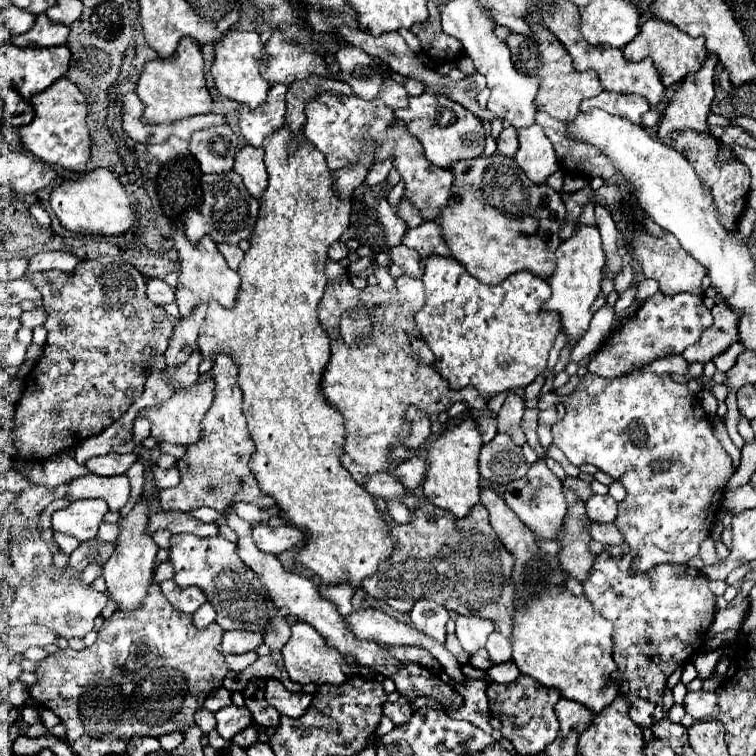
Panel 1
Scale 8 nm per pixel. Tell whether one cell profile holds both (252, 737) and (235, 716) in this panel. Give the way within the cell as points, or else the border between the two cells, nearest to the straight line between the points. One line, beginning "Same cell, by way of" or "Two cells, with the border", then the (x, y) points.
Two cells, with the border (232, 740), (238, 733), (241, 733), (242, 731), (244, 731), (244, 729), (247, 729), (248, 727), (250, 727), (250, 725), (254, 725)

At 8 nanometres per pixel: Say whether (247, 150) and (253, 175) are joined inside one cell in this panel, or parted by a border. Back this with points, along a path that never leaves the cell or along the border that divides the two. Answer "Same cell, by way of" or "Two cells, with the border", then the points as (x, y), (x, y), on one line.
Same cell, by way of (247, 163)

